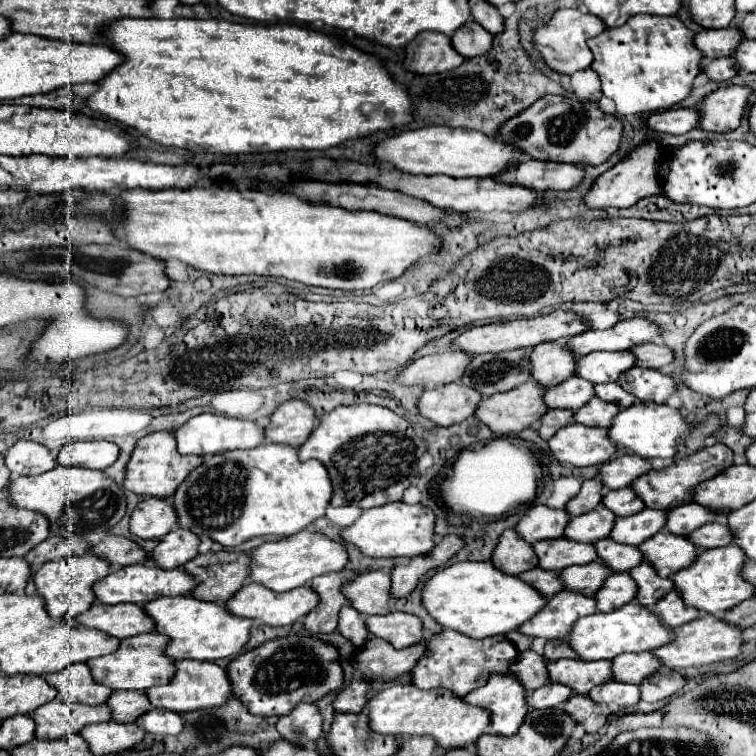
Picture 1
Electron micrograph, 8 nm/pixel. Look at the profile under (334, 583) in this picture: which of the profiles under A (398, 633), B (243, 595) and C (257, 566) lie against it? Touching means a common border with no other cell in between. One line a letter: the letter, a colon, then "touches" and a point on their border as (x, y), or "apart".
A: apart
B: touches (317, 601)
C: touches (325, 574)

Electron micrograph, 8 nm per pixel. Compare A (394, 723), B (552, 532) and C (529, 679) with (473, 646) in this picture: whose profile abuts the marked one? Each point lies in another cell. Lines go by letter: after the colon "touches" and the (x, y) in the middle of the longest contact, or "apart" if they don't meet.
A: touches (436, 688)
B: apart
C: touches (512, 662)

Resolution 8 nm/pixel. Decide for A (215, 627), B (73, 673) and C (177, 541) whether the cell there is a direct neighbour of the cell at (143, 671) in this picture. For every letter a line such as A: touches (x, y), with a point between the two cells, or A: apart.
A: touches (165, 645)
B: touches (93, 677)
C: apart

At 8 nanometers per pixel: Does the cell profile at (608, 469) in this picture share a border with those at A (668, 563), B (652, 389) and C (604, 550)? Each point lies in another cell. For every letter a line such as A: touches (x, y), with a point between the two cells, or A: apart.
A: apart
B: apart
C: apart

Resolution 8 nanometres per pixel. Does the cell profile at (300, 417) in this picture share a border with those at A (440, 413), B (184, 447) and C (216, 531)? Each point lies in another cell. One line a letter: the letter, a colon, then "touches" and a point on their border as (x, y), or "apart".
A: apart
B: touches (263, 433)
C: touches (282, 444)

